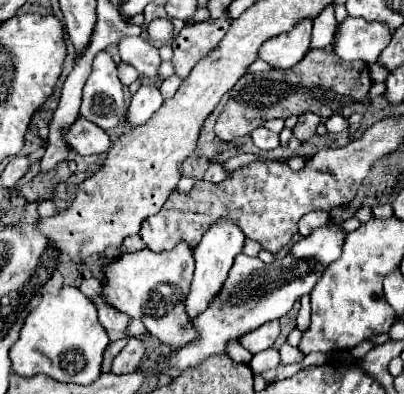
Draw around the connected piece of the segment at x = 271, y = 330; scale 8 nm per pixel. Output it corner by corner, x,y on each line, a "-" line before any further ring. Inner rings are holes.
268,321
268,325
262,325
260,329
254,329
252,333
244,333
244,337
240,337
238,343
244,349
248,349
250,353
260,353
260,351
272,347
272,343
276,341
278,335
280,335
278,321

